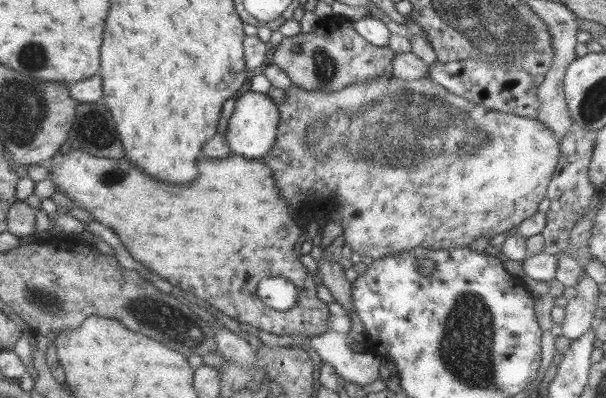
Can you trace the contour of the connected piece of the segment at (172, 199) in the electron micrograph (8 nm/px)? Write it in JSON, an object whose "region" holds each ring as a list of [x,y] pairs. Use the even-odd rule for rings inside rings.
{"region":[[[72,149],[61,155],[54,154],[50,161],[47,162],[49,168],[51,168],[48,178],[56,184],[56,188],[58,188],[60,193],[68,197],[71,201],[77,201],[82,209],[88,211],[88,213],[92,215],[94,221],[98,221],[98,223],[102,223],[112,229],[134,261],[152,270],[152,273],[156,273],[156,275],[159,275],[164,281],[168,281],[170,285],[178,286],[182,291],[190,291],[196,298],[202,299],[202,301],[210,304],[210,307],[214,307],[214,309],[222,312],[225,316],[241,323],[253,325],[259,331],[267,331],[268,333],[274,333],[274,335],[284,337],[300,335],[300,332],[310,334],[310,337],[316,334],[322,334],[322,332],[326,331],[326,321],[328,321],[329,318],[329,310],[326,304],[316,295],[317,284],[312,278],[312,272],[300,263],[301,256],[299,255],[297,257],[294,252],[296,240],[300,237],[300,229],[298,229],[298,235],[296,235],[296,223],[292,221],[294,217],[290,217],[292,213],[288,211],[286,201],[280,199],[280,195],[278,195],[278,188],[274,186],[272,171],[262,163],[260,159],[246,159],[245,157],[233,154],[224,157],[224,159],[206,157],[200,157],[199,159],[204,159],[204,161],[197,161],[196,165],[197,175],[202,171],[202,177],[198,175],[194,183],[188,183],[188,187],[186,187],[186,185],[166,185],[166,183],[158,183],[158,181],[152,183],[150,177],[144,177],[144,173],[136,171],[136,169],[134,169],[128,161],[124,161],[124,159],[120,159],[120,163],[118,163],[118,161],[110,161],[110,159],[88,155],[88,153],[80,151],[80,149]],[[266,277],[283,277],[290,281],[292,285],[296,286],[297,298],[292,308],[284,312],[275,311],[270,309],[267,305],[260,303],[260,300],[256,297],[257,283]]]}

